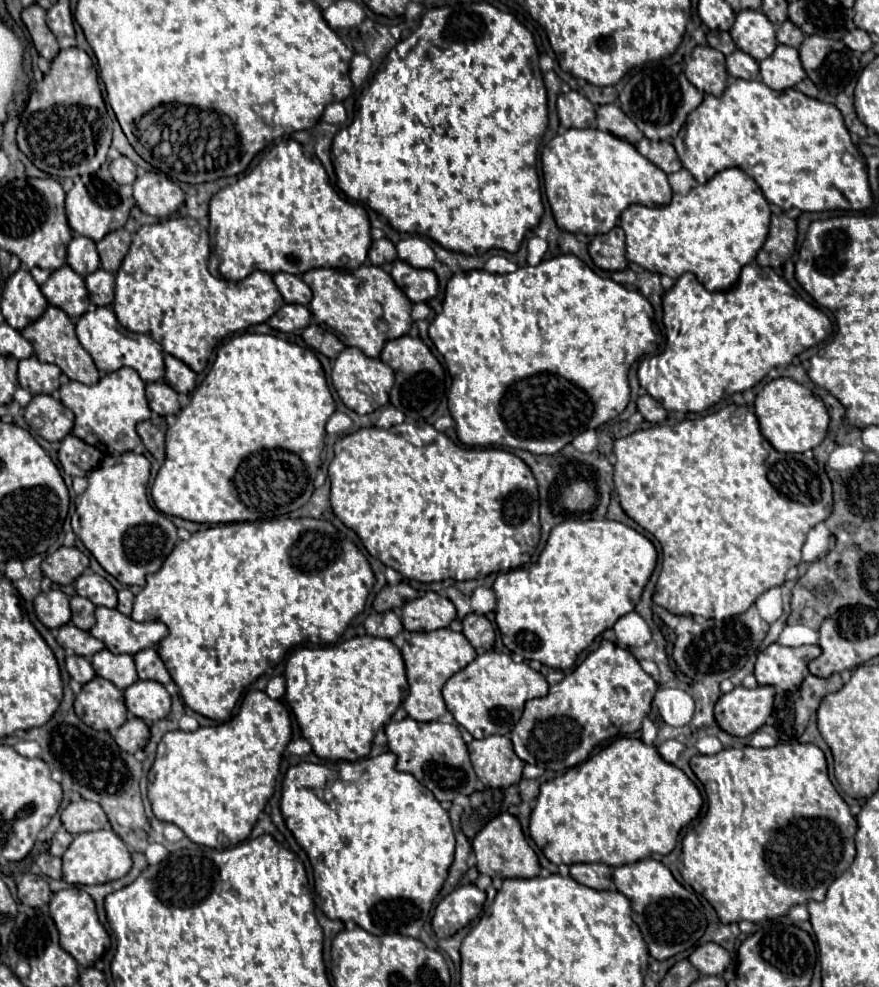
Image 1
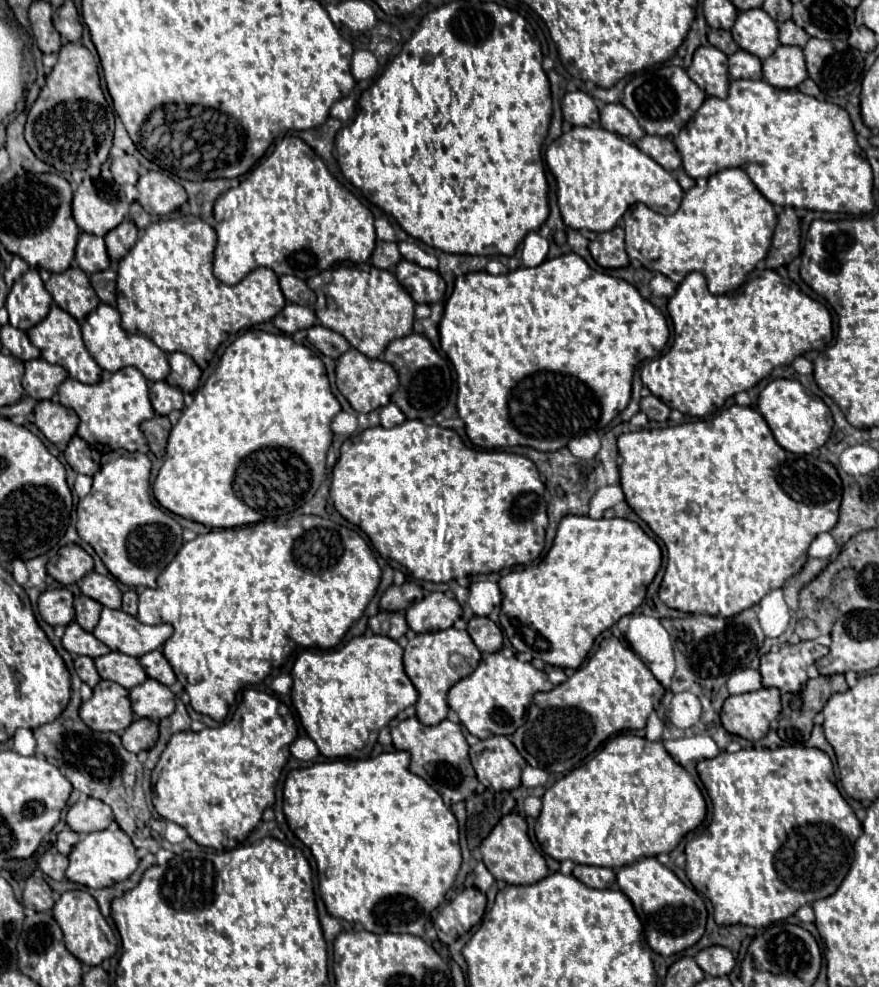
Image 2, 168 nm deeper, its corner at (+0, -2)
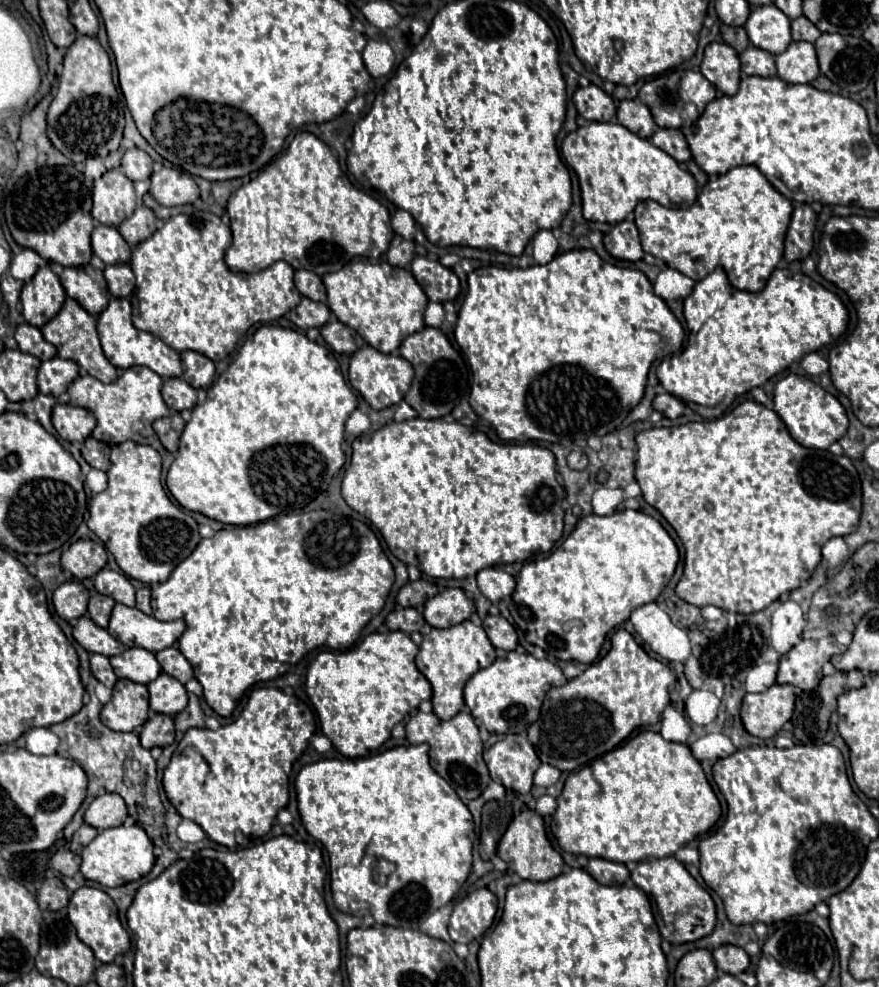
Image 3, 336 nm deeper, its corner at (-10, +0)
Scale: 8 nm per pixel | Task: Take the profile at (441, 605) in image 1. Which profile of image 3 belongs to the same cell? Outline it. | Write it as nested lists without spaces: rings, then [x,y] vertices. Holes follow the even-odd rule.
[[[445,589],[425,603],[423,615],[431,627],[453,627],[467,621],[475,611],[475,605],[465,597],[463,589]]]

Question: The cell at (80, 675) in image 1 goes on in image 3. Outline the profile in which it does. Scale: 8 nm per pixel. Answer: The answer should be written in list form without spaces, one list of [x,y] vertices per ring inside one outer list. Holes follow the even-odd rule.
[[[91,655],[91,673],[95,679],[99,679],[105,687],[113,687],[117,677],[109,665],[109,659],[105,655]]]

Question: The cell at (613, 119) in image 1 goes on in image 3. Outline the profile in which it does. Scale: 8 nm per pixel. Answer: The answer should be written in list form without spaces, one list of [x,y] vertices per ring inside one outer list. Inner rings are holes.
[[[639,99],[621,101],[617,107],[617,121],[639,137],[651,137],[657,129],[649,107],[639,103]]]

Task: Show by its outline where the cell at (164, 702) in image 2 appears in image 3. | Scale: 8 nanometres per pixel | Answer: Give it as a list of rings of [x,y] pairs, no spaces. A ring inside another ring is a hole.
[[[161,673],[155,681],[147,685],[149,707],[163,715],[177,715],[187,707],[187,689],[171,675]]]

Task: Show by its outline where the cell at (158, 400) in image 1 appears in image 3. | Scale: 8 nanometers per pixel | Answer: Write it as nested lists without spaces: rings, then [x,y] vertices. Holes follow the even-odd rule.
[[[171,377],[163,381],[163,399],[169,409],[183,411],[197,405],[197,391],[183,379]]]

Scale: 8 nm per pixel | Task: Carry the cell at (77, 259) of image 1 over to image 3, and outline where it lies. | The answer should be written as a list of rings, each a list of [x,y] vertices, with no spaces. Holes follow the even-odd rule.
[[[97,225],[91,233],[91,247],[93,253],[107,265],[121,265],[127,263],[131,257],[131,247],[125,243],[115,227]]]

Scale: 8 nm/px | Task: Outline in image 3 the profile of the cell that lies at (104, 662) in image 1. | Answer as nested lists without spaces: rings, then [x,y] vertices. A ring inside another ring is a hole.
[[[131,647],[131,649],[125,649],[121,655],[111,657],[111,665],[117,677],[131,679],[143,685],[151,683],[161,673],[161,667],[155,655],[141,647]]]

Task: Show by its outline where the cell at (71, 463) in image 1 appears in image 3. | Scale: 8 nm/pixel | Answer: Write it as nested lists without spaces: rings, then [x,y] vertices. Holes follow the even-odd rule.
[[[87,437],[83,443],[83,449],[81,449],[81,455],[93,469],[99,469],[99,471],[109,469],[109,445],[105,445],[93,437]]]

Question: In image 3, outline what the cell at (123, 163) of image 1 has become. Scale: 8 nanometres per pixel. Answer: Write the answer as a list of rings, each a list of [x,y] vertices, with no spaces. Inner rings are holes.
[[[131,149],[131,151],[125,151],[121,159],[121,167],[131,181],[141,181],[141,179],[149,179],[153,171],[153,159],[141,149]]]

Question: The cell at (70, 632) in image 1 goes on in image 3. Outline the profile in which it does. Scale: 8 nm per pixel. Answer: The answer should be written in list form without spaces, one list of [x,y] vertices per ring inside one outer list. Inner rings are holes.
[[[87,615],[77,621],[73,627],[73,639],[89,653],[101,653],[105,657],[113,657],[125,651],[125,645],[113,639],[107,629],[97,627]]]

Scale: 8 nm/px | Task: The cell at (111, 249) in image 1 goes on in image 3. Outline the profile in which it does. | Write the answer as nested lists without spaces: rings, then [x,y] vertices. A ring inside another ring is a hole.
[[[141,205],[141,207],[135,209],[135,213],[129,219],[125,219],[119,225],[119,233],[129,243],[129,247],[135,247],[135,245],[139,245],[141,241],[145,241],[147,237],[153,235],[149,223],[157,223],[157,217],[153,215],[153,211],[149,207]]]

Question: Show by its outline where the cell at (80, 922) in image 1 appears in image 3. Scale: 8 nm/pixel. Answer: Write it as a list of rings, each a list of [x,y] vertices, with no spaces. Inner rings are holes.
[[[81,887],[81,889],[77,889],[71,895],[71,899],[69,899],[67,911],[69,911],[69,921],[73,923],[73,927],[77,931],[77,937],[87,947],[91,947],[91,951],[95,953],[95,957],[101,963],[113,963],[113,959],[117,955],[125,953],[131,947],[129,933],[123,929],[123,925],[121,925],[121,921],[117,917],[117,907],[113,905],[111,897],[105,891],[93,889],[93,887]]]

